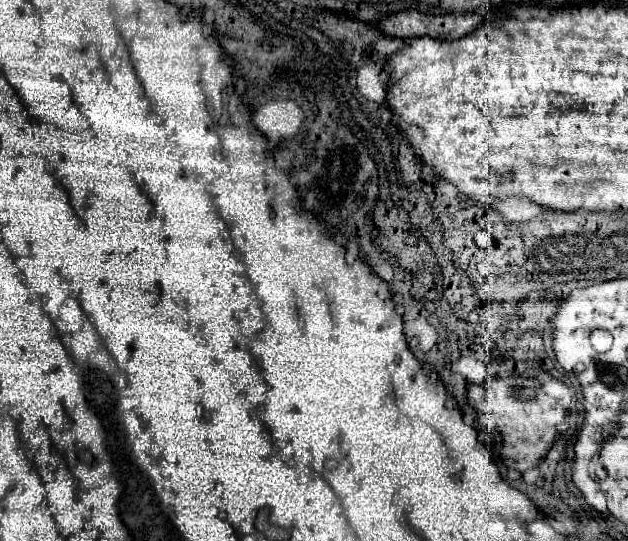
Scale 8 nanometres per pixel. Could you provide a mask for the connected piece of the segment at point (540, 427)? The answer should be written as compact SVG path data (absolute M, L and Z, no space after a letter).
M512 374L508 378L494 378L480 386L472 384L470 388L482 390L482 394L472 394L474 396L472 406L478 412L484 412L486 416L494 418L494 422L500 428L504 440L502 448L504 464L516 468L518 472L526 472L528 468L540 464L540 460L546 456L546 452L552 448L554 440L558 438L556 426L566 420L568 410L564 408L564 404L556 398L546 396L538 380L520 374Z

